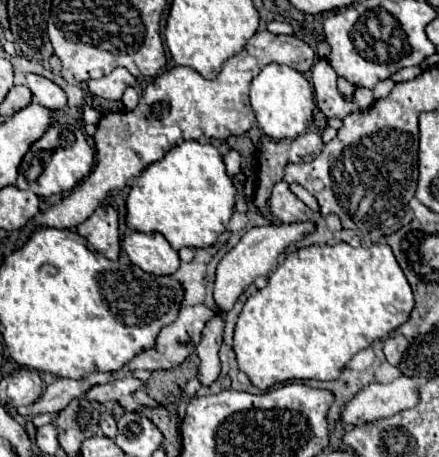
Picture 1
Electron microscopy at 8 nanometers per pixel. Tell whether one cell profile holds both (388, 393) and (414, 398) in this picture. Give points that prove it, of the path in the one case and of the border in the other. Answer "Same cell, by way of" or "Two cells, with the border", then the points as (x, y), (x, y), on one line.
Same cell, by way of (401, 399)

